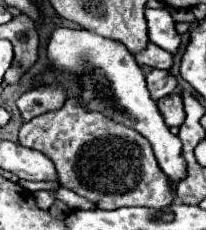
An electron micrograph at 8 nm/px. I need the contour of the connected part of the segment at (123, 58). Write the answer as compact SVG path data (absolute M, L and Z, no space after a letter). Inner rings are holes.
M57 28L51 34L51 40L47 44L47 58L49 62L59 70L69 70L81 74L83 80L83 106L103 112L105 116L113 118L115 122L121 122L139 134L143 134L155 152L155 158L159 162L159 168L165 172L173 192L177 190L177 184L187 176L187 162L183 158L183 144L181 140L169 132L167 124L163 124L163 118L159 116L157 104L151 100L149 90L145 86L145 76L135 62L133 54L119 42L107 40L103 36L97 36L89 30L69 30L69 28Z

